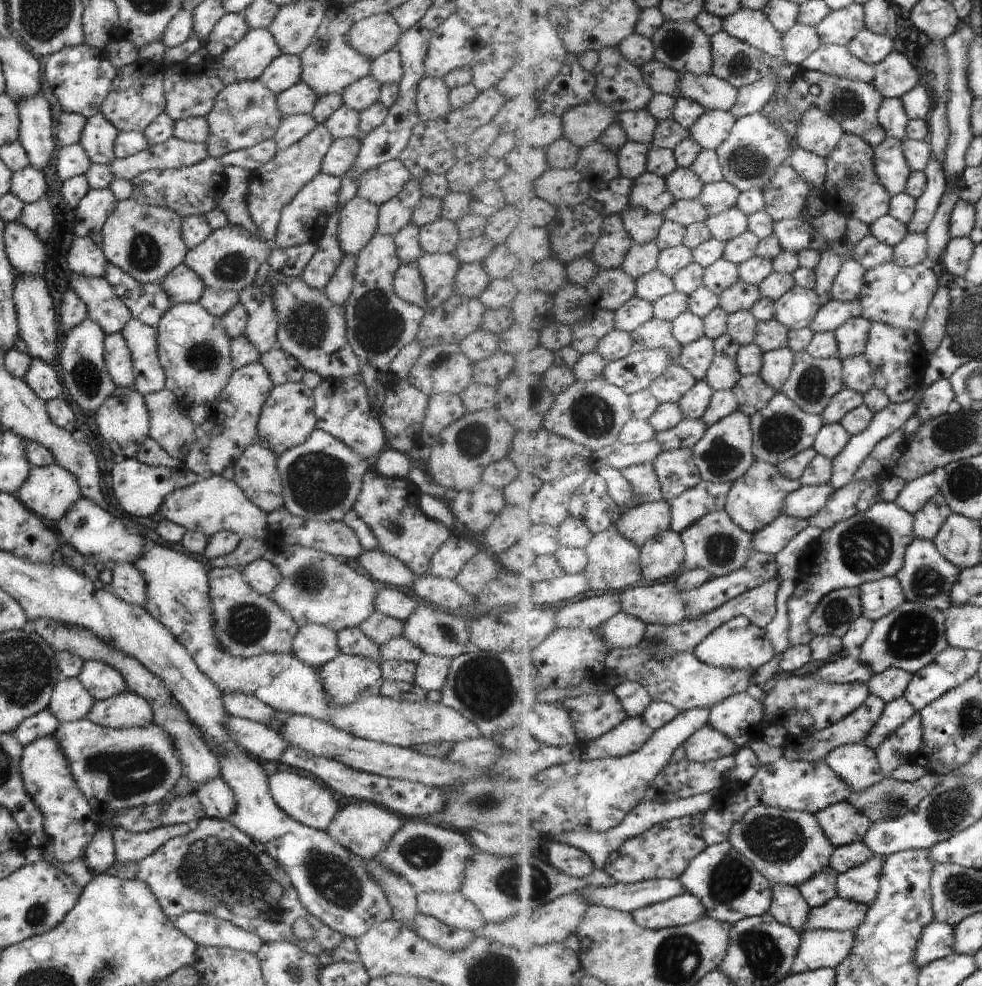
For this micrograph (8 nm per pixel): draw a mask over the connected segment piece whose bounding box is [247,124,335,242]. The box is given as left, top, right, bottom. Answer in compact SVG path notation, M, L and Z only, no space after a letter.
M316 125L304 138L285 149L278 149L276 154L258 170L251 171L248 179L247 208L257 226L258 234L266 241L275 240L280 211L283 206L318 173L321 162L335 138L326 125Z

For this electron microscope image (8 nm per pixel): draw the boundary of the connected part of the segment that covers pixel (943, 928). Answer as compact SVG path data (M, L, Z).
M934 920L927 926L917 948L917 963L920 967L928 966L935 960L950 956L955 949L956 927Z

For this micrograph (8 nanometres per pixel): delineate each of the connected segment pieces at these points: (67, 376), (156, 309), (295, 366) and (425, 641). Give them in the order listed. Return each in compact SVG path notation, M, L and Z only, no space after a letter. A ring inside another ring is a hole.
M86 319L76 328L64 333L60 353L60 366L62 366L62 382L64 396L68 401L76 402L84 412L96 412L100 405L116 390L112 382L103 357L103 340L106 336L97 322Z
M108 263L103 276L125 302L131 316L154 327L173 305L163 293L161 282L141 283L116 265Z
M280 348L260 355L258 362L266 369L274 385L299 383L307 371L298 364L294 357Z
M420 604L403 621L401 636L413 642L424 654L451 659L471 649L469 624L470 619Z

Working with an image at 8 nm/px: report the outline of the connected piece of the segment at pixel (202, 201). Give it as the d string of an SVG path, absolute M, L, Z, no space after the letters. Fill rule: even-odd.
M209 156L206 160L189 167L143 172L131 180L132 199L143 205L176 211L181 217L203 216L204 213L219 206L226 186L223 168L220 159Z

